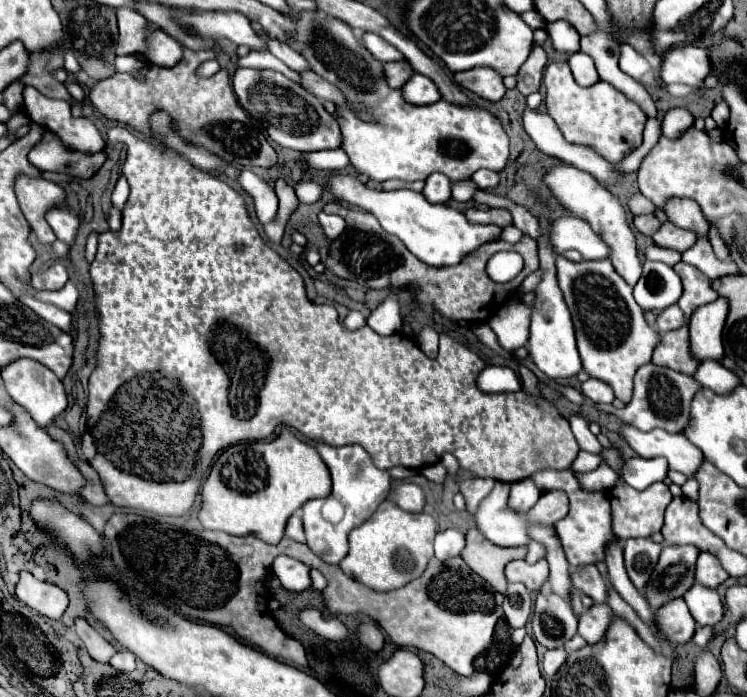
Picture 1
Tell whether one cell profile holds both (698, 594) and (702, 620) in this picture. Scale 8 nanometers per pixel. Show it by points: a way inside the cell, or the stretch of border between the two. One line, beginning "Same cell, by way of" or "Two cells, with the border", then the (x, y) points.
Same cell, by way of (699, 607)

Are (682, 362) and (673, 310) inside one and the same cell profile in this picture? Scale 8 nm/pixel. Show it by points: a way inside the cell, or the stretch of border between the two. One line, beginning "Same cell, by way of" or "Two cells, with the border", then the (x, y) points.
Two cells, with the border (659, 332), (673, 331), (679, 329), (680, 327), (682, 327), (682, 325), (685, 325), (685, 322), (688, 321)

